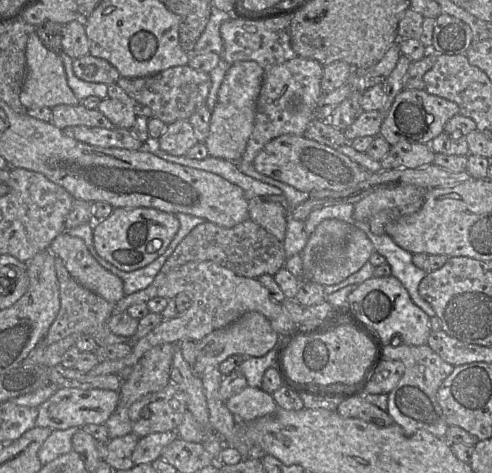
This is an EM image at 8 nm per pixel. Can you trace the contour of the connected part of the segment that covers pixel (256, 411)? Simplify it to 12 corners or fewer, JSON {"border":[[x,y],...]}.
{"border":[[250,386],[225,405],[239,422],[278,408],[272,394]]}

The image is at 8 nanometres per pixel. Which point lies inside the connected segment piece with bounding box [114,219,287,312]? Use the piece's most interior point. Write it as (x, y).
(247, 249)

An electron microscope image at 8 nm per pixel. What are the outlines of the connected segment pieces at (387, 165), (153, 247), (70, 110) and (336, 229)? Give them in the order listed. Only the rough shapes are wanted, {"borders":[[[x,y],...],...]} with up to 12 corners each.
{"borders":[[[392,145],[379,161],[382,169],[419,168],[432,164],[430,145]],[[114,208],[93,223],[100,257],[130,272],[165,252],[176,215]],[[59,104],[51,122],[66,127],[119,128],[98,109]],[[322,221],[302,253],[302,279],[342,282],[375,251],[367,234]]]}

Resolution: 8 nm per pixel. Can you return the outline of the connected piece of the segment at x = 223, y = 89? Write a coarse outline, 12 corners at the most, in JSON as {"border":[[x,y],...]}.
{"border":[[228,68],[203,142],[240,161],[254,128],[264,69]]}

